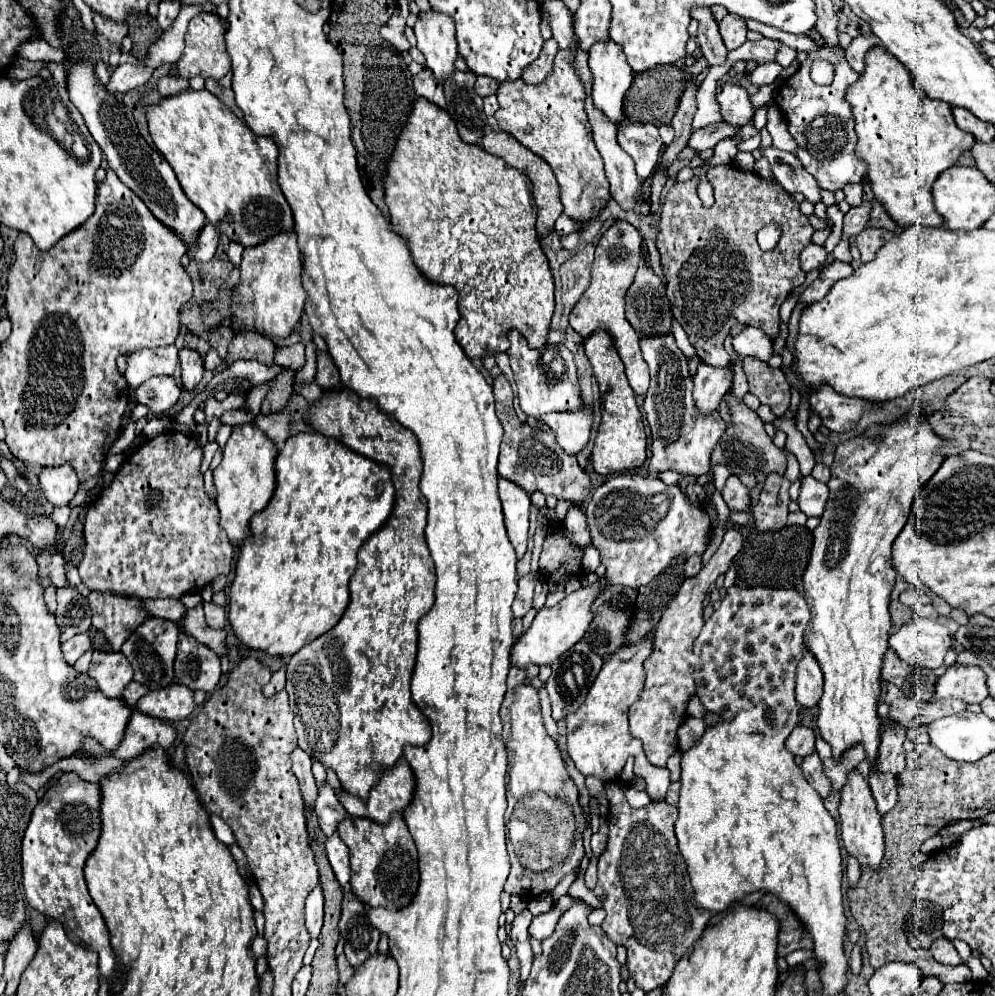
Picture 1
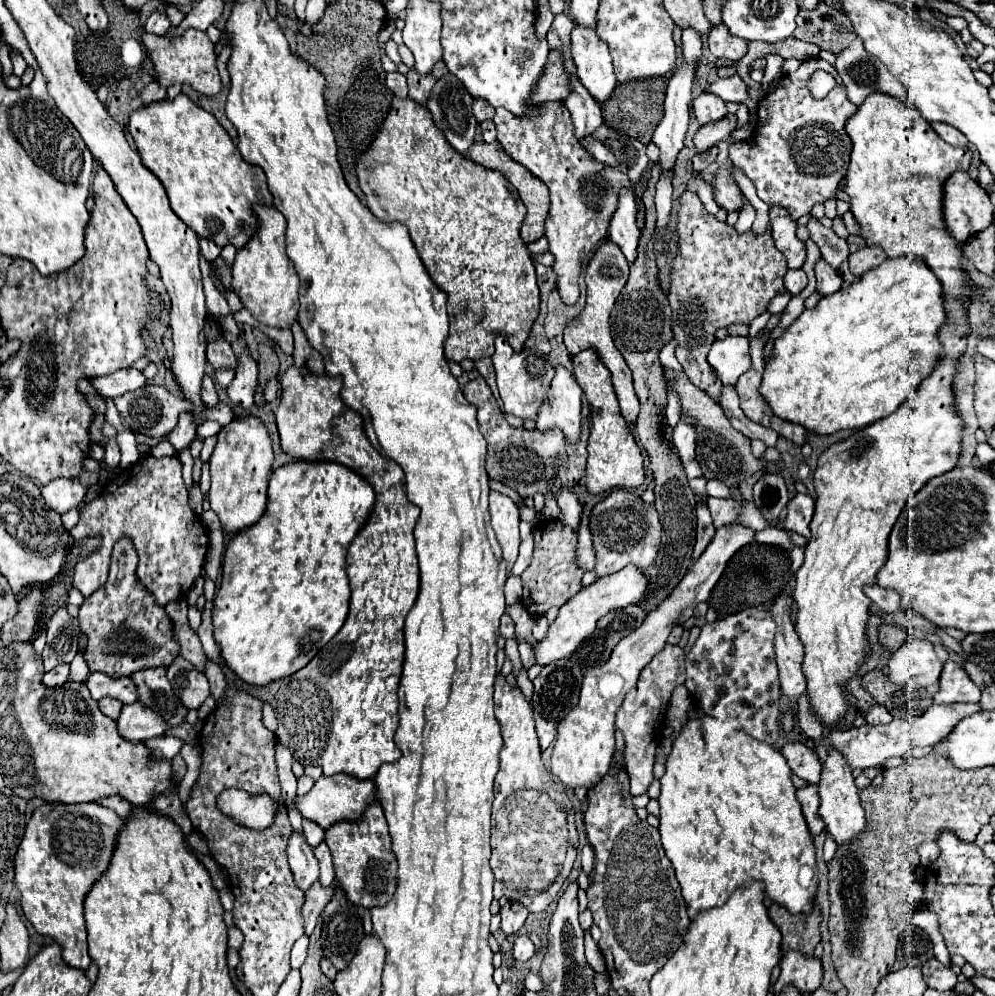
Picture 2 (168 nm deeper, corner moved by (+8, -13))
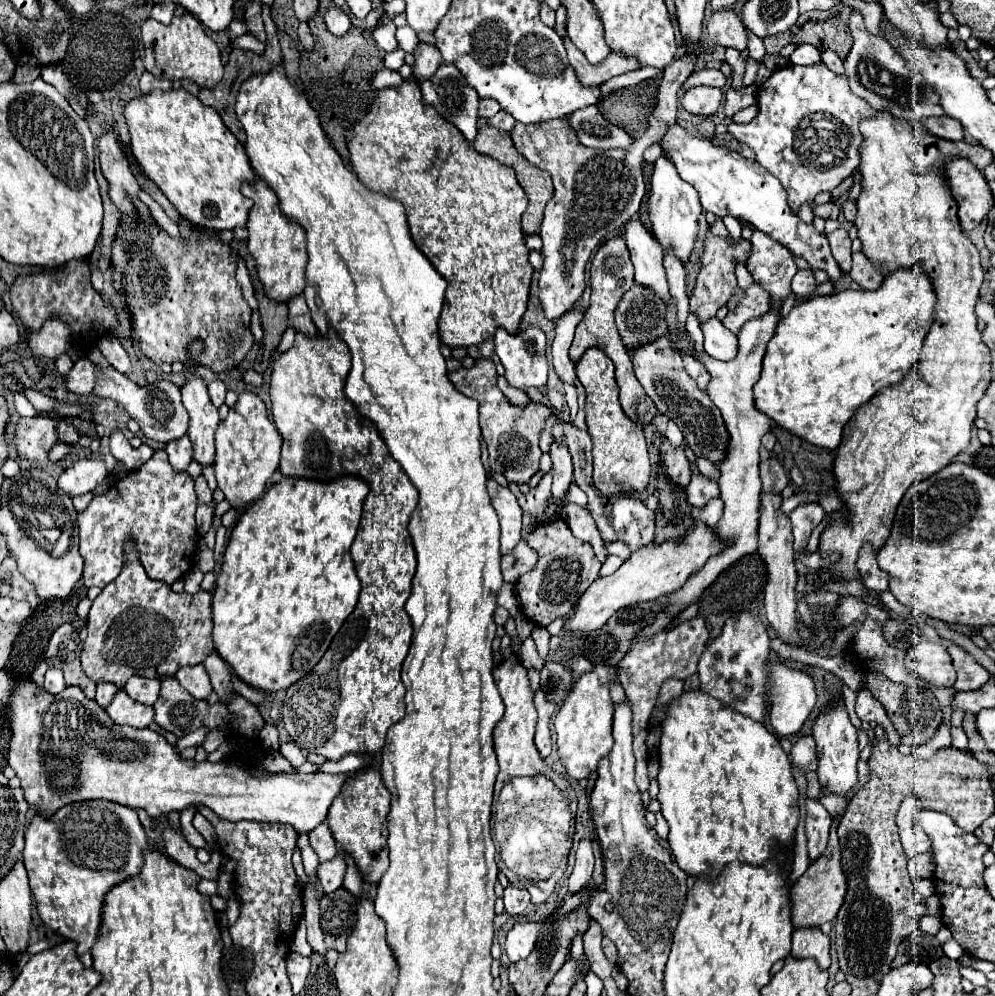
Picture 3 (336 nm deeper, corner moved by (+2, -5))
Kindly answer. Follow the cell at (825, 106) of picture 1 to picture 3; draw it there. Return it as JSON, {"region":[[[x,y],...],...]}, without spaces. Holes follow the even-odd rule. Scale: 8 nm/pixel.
{"region":[[[824,63],[812,67],[788,65],[784,69],[774,71],[758,87],[758,109],[758,115],[748,125],[738,125],[732,121],[728,125],[728,133],[736,137],[740,143],[752,147],[756,153],[756,161],[782,183],[782,187],[788,193],[788,205],[792,207],[792,211],[798,211],[802,203],[812,203],[816,193],[832,191],[854,173],[854,169],[860,165],[862,143],[858,123],[878,113],[864,99],[850,91],[846,75],[832,73]]]}

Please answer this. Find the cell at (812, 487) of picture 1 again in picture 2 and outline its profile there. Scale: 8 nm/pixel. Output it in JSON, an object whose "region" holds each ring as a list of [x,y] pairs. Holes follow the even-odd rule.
{"region":[[[798,493],[788,503],[788,517],[782,523],[782,527],[790,529],[790,531],[796,531],[802,537],[810,539],[810,521],[812,521],[812,515],[814,515],[814,499],[810,495]]]}

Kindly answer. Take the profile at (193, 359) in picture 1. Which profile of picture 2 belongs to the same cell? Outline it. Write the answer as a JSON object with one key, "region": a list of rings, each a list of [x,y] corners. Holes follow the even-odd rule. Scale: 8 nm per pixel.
{"region":[[[190,411],[182,413],[178,419],[178,427],[168,435],[170,443],[176,447],[176,451],[182,451],[184,447],[188,447],[192,443],[192,439],[196,437],[196,427],[194,427],[194,419],[190,415]]]}

